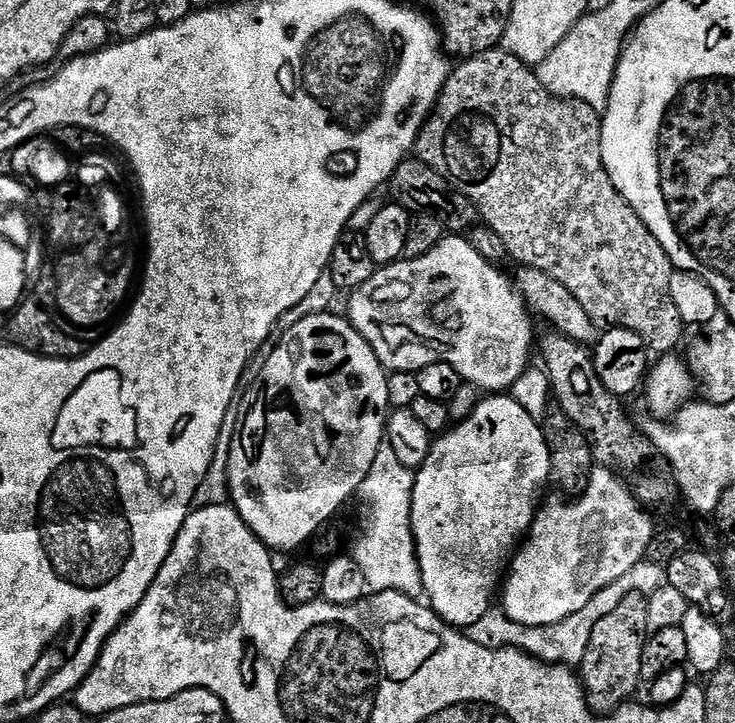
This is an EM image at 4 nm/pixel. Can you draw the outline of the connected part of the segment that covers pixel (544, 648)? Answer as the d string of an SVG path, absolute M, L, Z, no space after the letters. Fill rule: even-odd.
M643 559L638 566L634 566L634 570L630 570L630 574L622 574L618 582L610 582L610 586L606 586L606 590L599 592L589 604L582 606L578 614L570 614L570 618L562 622L550 626L524 627L509 620L503 609L493 608L476 623L475 629L479 632L485 629L478 636L483 643L489 646L519 648L536 659L544 661L545 664L579 666L583 662L587 646L590 645L590 636L594 631L594 626L606 617L606 614L613 613L630 594L641 592L644 597L650 597L658 589L665 587L667 582L668 574L664 566L655 565L654 562Z

